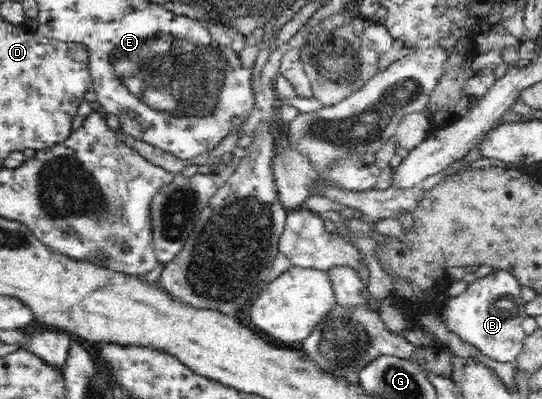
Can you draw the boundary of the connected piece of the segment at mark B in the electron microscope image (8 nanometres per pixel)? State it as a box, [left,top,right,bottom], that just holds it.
[443,270,526,362]

